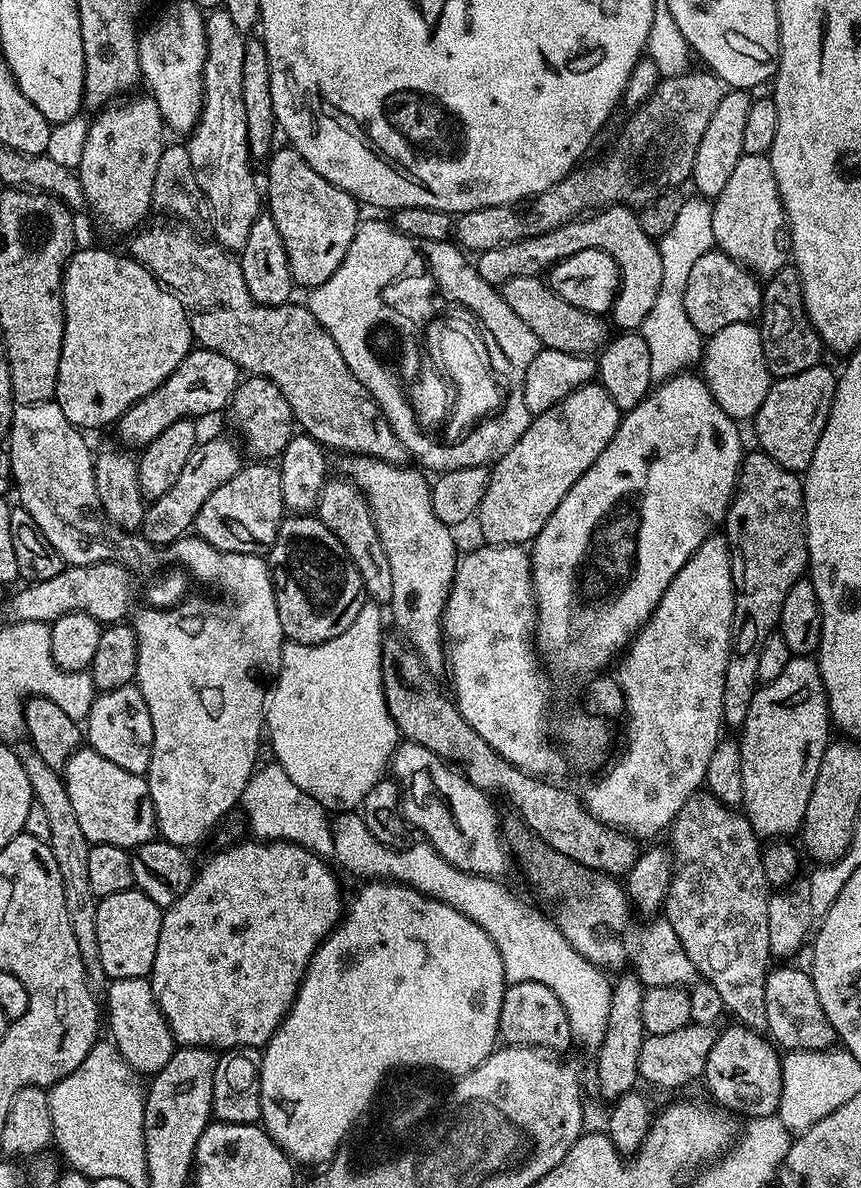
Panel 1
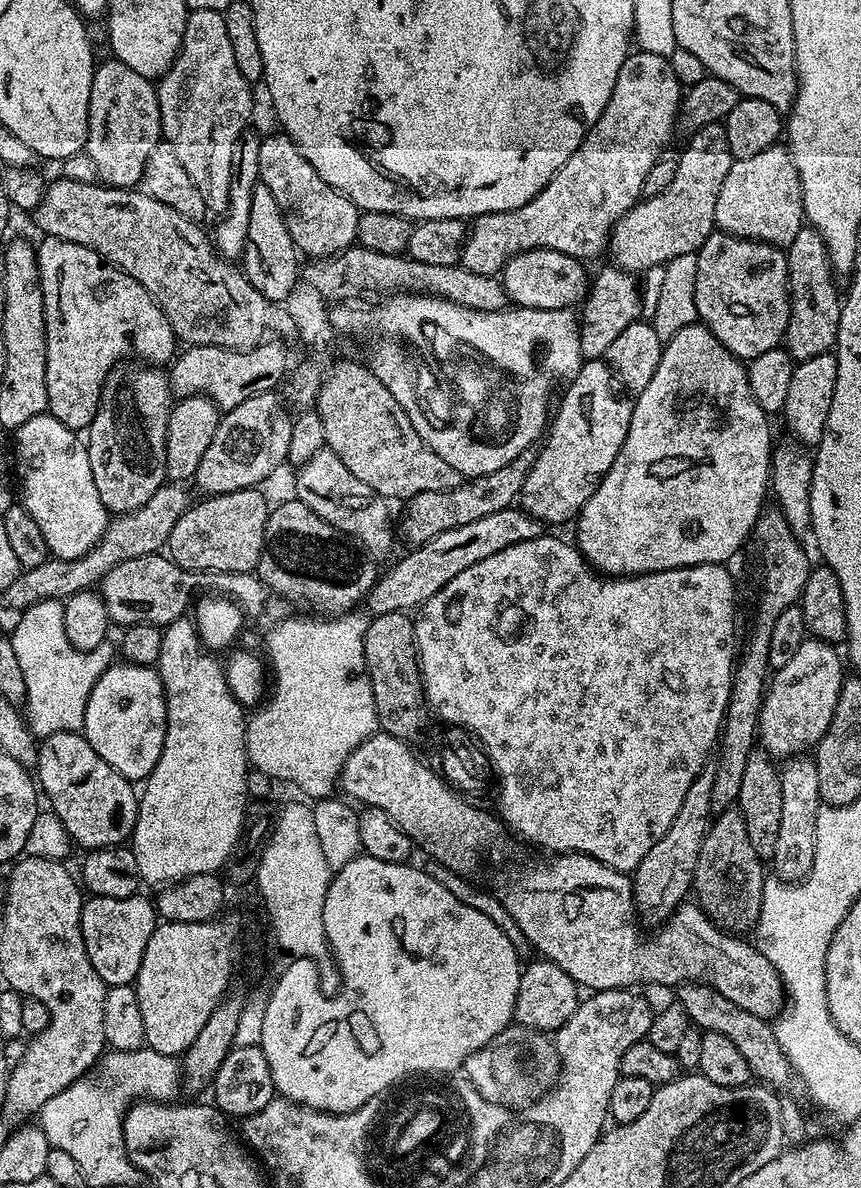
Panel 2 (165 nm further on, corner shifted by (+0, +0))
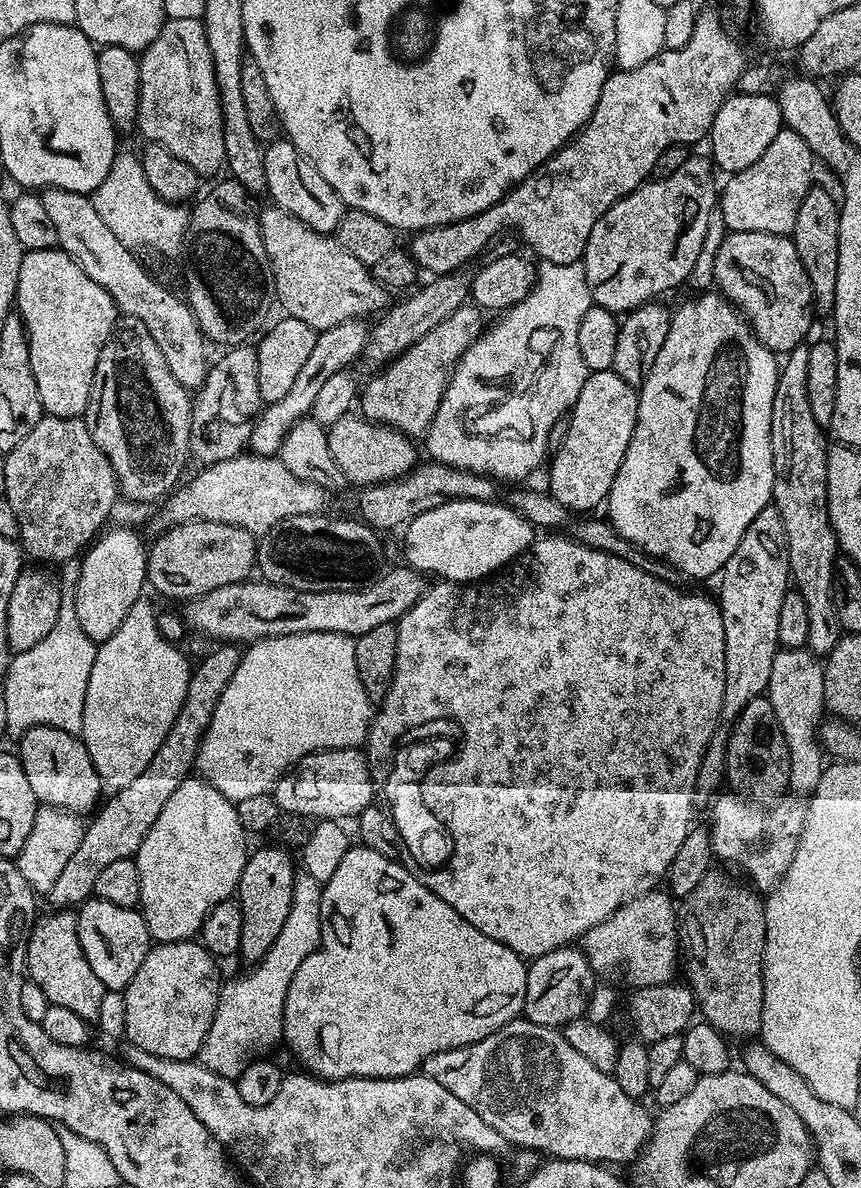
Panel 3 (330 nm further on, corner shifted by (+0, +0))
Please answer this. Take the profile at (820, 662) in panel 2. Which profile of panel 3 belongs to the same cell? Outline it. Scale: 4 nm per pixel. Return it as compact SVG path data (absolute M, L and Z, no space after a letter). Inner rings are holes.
M799 346L787 353L786 359L780 364L780 373L778 374L778 386L774 390L774 406L772 407L772 461L774 462L774 486L772 487L772 504L782 514L782 526L786 526L786 546L788 547L788 570L790 573L791 583L795 590L800 592L807 611L807 635L806 645L817 656L824 658L828 652L834 649L842 635L842 629L838 622L838 610L834 610L834 598L832 597L832 575L834 574L834 562L838 559L838 545L836 535L830 522L828 513L828 475L826 466L828 465L828 441L826 439L825 429L818 422L814 422L814 414L810 410L810 398L806 395L806 360L808 358L808 349Z

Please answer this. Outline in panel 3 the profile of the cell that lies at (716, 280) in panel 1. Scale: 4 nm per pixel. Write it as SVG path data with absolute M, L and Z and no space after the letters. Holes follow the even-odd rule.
M757 231L728 232L714 260L715 287L725 299L743 314L752 327L755 336L772 352L787 354L799 347L812 324L814 317L814 292L806 275L806 268L798 256L789 235L761 234Z

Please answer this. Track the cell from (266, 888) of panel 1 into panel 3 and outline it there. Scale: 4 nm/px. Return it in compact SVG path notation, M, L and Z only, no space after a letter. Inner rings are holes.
M195 939L178 942L153 943L148 949L142 966L138 966L138 974L130 978L128 987L124 989L125 1028L123 1035L134 1046L142 1046L142 1050L150 1050L150 1054L158 1054L158 1058L174 1058L175 1060L191 1060L199 1053L202 1042L212 1025L216 1007L220 1001L222 979L216 973L217 961L211 952Z

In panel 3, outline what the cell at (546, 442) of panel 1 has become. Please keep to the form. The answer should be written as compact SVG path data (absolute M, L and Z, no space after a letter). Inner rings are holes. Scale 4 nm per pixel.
M589 372L567 417L569 429L566 438L563 439L561 448L551 457L552 469L548 472L546 484L547 491L551 492L554 498L558 498L558 502L562 502L562 506L568 509L569 513L588 514L607 501L610 486L614 486L614 478L618 474L618 466L622 466L622 458L626 458L626 446L630 446L630 438L634 434L639 401L637 389L622 382L616 372Z

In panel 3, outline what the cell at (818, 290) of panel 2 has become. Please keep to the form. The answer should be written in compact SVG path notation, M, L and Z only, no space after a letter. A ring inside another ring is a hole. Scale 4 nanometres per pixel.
M809 188L802 206L798 206L798 219L790 237L797 247L798 256L806 268L810 287L814 292L814 309L820 315L829 315L837 298L838 290L838 226L840 206L837 197L832 197L824 188Z

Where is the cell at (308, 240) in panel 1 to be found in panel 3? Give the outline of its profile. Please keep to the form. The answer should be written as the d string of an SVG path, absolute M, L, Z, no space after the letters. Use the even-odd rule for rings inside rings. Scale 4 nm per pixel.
M281 138L273 140L264 148L264 165L266 166L266 196L277 208L286 210L298 218L298 222L306 222L319 232L335 233L342 222L346 206L336 191L314 170L314 166L302 153L292 145L291 140Z

